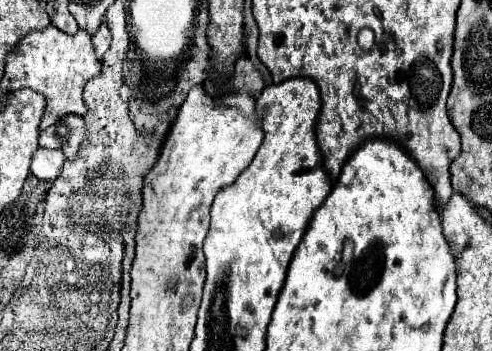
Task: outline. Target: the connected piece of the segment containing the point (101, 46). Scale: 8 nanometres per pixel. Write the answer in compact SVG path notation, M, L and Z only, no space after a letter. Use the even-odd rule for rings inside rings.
M101 23L99 31L93 35L93 49L95 49L97 59L101 59L105 55L105 51L109 49L109 43L111 43L111 31L107 29L105 23Z

